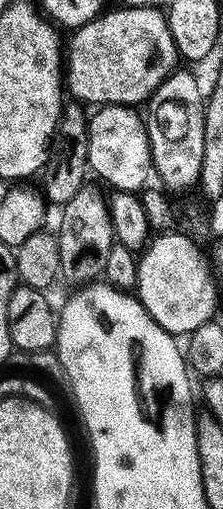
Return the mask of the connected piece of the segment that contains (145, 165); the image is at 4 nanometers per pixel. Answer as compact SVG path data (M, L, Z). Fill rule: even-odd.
M107 104L97 111L99 112L87 122L89 170L117 192L139 194L154 175L143 116L133 108L114 104Z

